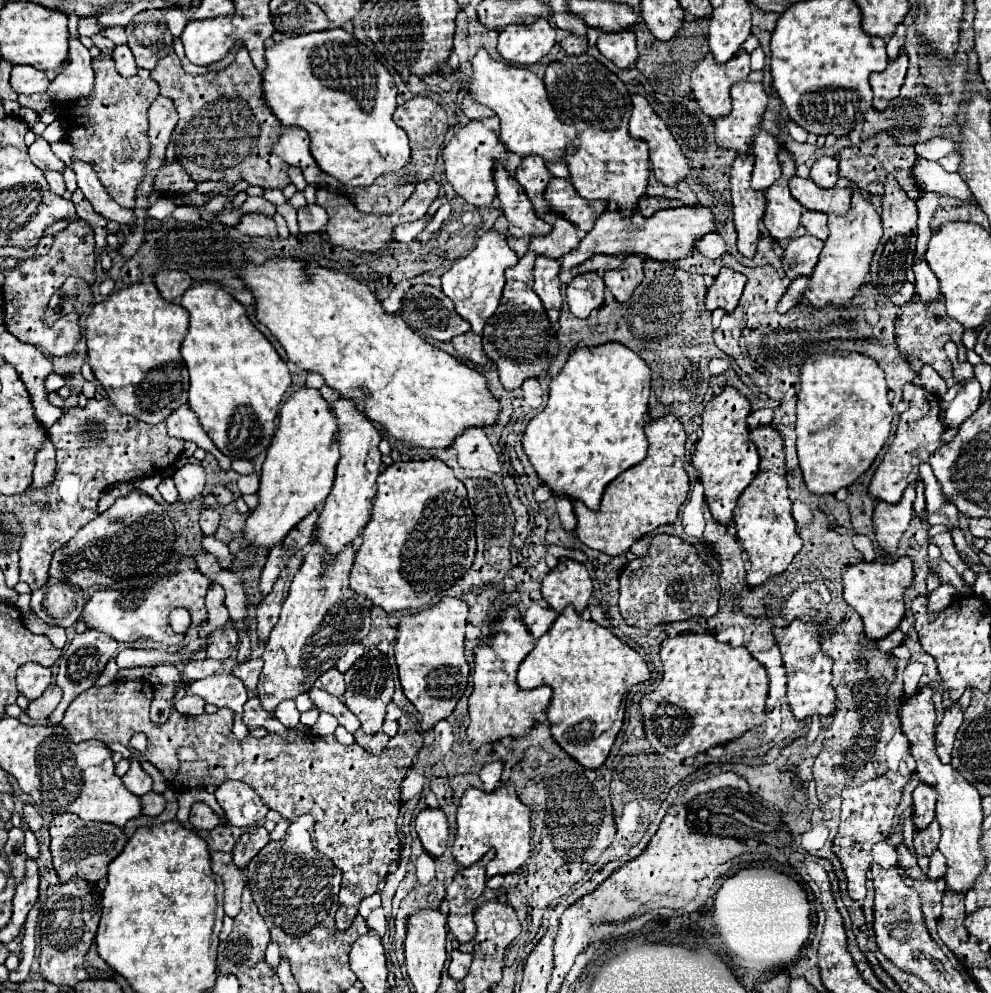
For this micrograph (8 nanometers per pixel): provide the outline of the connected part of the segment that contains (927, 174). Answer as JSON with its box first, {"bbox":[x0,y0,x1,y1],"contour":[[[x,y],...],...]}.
{"bbox":[916,158,974,202],"contour":[[[918,158],[916,162],[916,182],[922,190],[928,192],[940,192],[958,200],[966,200],[966,202],[974,202],[972,198],[966,198],[966,184],[960,178],[958,172],[946,172],[938,162],[930,162],[924,158]]]}

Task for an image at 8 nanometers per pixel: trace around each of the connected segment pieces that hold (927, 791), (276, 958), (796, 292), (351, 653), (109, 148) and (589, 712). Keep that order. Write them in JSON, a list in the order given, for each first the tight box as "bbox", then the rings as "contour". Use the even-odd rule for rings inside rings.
[{"bbox":[914,784,936,830],"contour":[[[918,784],[914,790],[914,826],[916,830],[928,828],[934,820],[934,804],[936,804],[936,790],[928,784]]]},{"bbox":[265,940,281,968],"contour":[[[271,940],[266,952],[265,952],[265,959],[267,963],[272,966],[272,968],[277,968],[280,960],[281,960],[281,955],[280,955],[280,950],[278,943]]]},{"bbox":[778,276,808,312],"contour":[[[798,276],[796,280],[792,280],[792,284],[788,286],[786,294],[782,296],[782,300],[778,304],[778,312],[788,312],[790,308],[794,308],[802,300],[806,288],[808,288],[808,278],[806,276]]]},{"bbox":[336,642,364,674],"contour":[[[358,642],[358,644],[352,644],[350,648],[348,648],[348,652],[338,660],[338,664],[336,664],[336,668],[344,674],[344,672],[348,672],[348,668],[362,656],[362,652],[364,652],[364,646]]]},{"bbox":[54,54,158,208],"contour":[[[100,54],[92,58],[94,68],[94,90],[84,100],[76,100],[74,104],[54,104],[54,112],[66,126],[64,140],[74,146],[72,160],[88,162],[106,192],[122,206],[134,208],[134,194],[142,180],[146,156],[150,150],[148,142],[148,108],[158,98],[158,84],[140,76],[122,78],[114,62],[108,54]],[[70,112],[72,112],[72,128],[70,128]]]},{"bbox":[518,606,650,768],"contour":[[[572,606],[556,618],[550,630],[536,642],[534,650],[526,656],[518,670],[520,688],[550,686],[552,712],[570,714],[572,718],[548,720],[552,738],[564,748],[568,756],[578,760],[584,768],[600,768],[606,762],[618,732],[606,732],[618,722],[618,708],[632,686],[650,680],[650,670],[636,650],[626,646],[608,628],[586,622]],[[604,732],[604,736],[600,736]]]}]

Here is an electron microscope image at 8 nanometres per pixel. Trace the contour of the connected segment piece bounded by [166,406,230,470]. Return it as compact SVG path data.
M180 406L176 412L172 412L168 416L166 428L168 428L168 436L178 438L178 440L190 440L190 442L194 442L196 446L200 446L206 452L210 452L220 462L220 468L230 470L228 456L224 456L224 454L218 452L218 448L212 444L212 440L208 438L208 434L202 430L196 414L188 406Z

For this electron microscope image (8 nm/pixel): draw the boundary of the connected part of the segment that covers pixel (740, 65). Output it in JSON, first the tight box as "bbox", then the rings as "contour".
{"bbox":[692,50,750,118],"contour":[[[744,50],[726,64],[718,64],[712,54],[706,54],[706,58],[692,70],[694,100],[708,118],[724,118],[732,110],[730,88],[744,82],[748,74],[750,56]]]}

